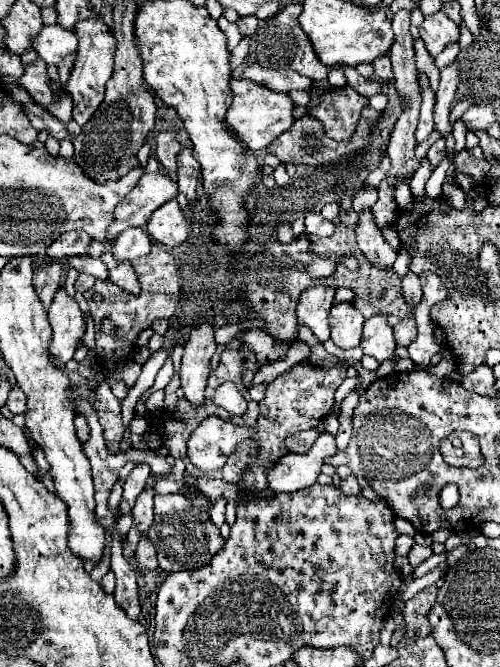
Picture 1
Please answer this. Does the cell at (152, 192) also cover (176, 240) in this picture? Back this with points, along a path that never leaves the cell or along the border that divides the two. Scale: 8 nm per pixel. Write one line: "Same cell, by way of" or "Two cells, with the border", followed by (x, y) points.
Two cells, with the border (145, 229), (152, 214), (162, 204), (167, 204), (170, 200), (176, 199)

